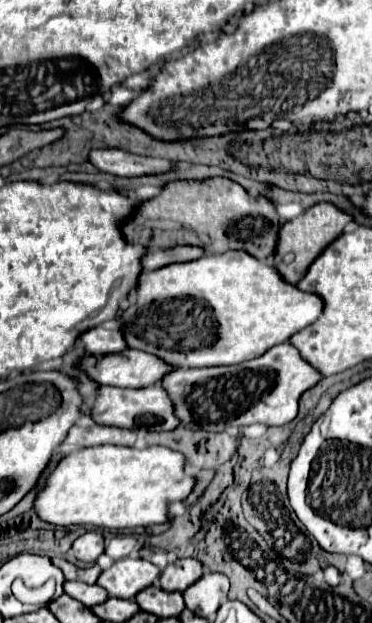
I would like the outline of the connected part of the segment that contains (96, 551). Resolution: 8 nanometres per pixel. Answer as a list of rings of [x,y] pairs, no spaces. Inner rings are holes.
[[[85,532],[73,542],[73,552],[81,562],[93,564],[103,554],[103,550],[103,536],[99,532]]]

